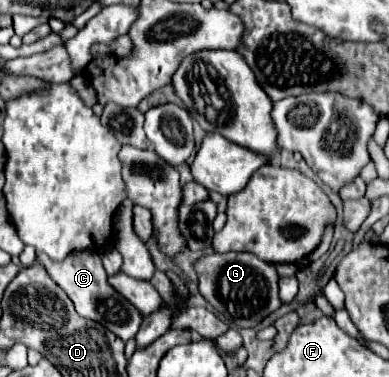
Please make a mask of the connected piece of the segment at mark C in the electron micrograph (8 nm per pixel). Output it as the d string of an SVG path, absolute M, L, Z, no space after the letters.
M90 249L72 251L64 261L54 261L48 255L38 253L38 261L44 263L44 267L50 273L50 277L68 293L68 297L72 299L78 315L102 323L108 331L118 335L122 341L128 341L128 339L132 339L136 335L144 315L132 303L128 303L128 299L118 295L106 283L106 271L104 271L100 255L96 251L90 251Z

